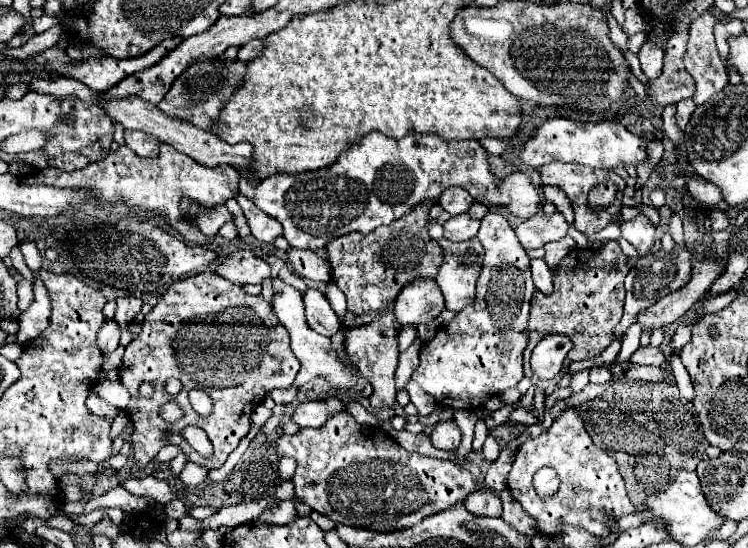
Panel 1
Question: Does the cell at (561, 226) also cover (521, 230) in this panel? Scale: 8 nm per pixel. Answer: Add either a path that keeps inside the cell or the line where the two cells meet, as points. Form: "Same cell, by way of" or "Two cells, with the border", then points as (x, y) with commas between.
Same cell, by way of (562, 229)

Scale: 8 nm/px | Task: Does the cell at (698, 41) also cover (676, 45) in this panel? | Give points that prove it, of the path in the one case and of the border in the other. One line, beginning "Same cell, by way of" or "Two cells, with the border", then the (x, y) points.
Two cells, with the border (689, 33), (683, 64), (686, 71), (695, 81), (695, 93), (692, 98)

